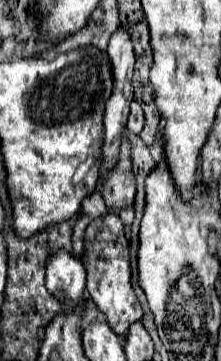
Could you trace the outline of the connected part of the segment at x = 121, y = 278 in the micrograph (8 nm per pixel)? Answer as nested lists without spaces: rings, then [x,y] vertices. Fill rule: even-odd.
[[[108,212],[102,218],[90,222],[84,238],[84,254],[82,264],[86,268],[86,290],[94,300],[96,308],[104,314],[108,326],[120,336],[126,338],[130,324],[142,320],[142,306],[130,284],[130,254],[128,240],[124,236],[124,228],[120,218],[114,212]]]

